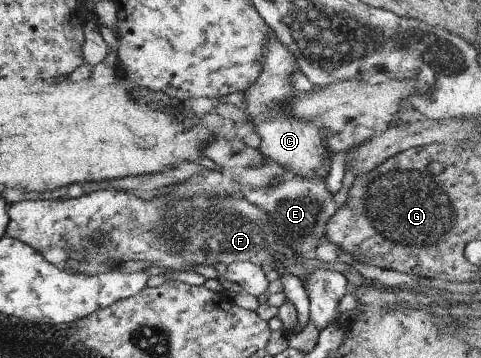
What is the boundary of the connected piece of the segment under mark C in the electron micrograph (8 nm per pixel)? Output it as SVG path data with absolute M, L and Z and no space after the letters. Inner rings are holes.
M268 34L268 41L262 54L262 69L255 82L243 92L242 107L260 138L259 152L280 167L289 171L291 176L302 179L323 179L330 168L328 148L323 146L323 136L317 125L298 121L284 110L282 104L294 97L295 91L287 83L287 74L295 70L294 56L273 36Z

